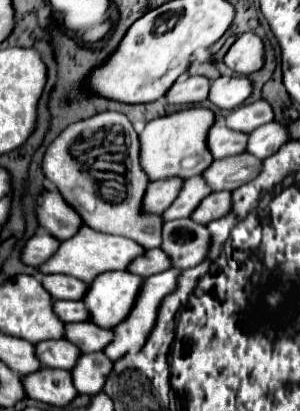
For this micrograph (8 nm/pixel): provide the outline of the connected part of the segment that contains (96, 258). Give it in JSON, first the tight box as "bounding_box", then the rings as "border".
{"bounding_box":[40,227,146,283],"border":[[[82,227],[80,233],[76,233],[76,237],[60,243],[60,249],[56,251],[56,255],[52,259],[48,259],[44,265],[40,265],[40,271],[46,273],[46,275],[48,273],[72,275],[76,279],[82,279],[82,281],[90,283],[106,271],[126,271],[128,265],[144,253],[146,253],[146,249],[132,239],[124,239],[124,237],[118,237],[118,235],[108,235],[108,233],[100,233],[100,231]]]}

